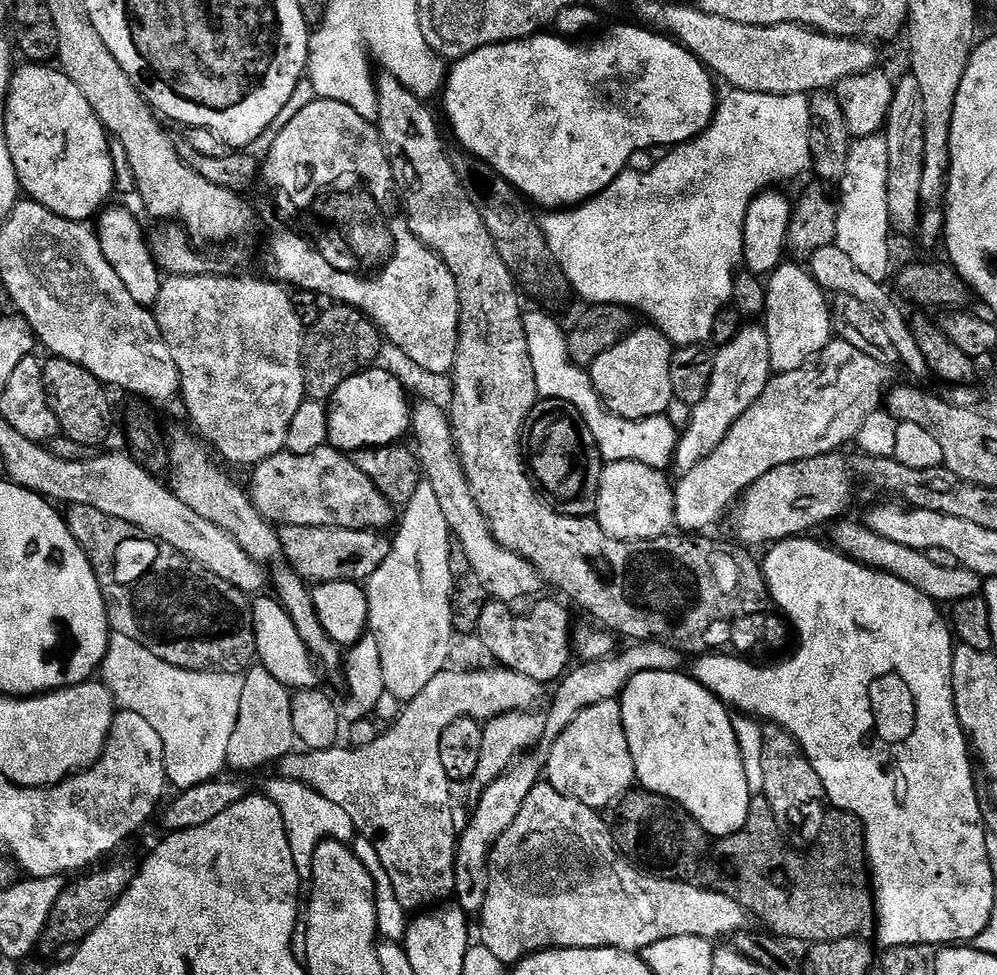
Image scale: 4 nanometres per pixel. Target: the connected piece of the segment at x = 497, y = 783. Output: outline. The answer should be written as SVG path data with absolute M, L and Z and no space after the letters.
M536 754L529 755L514 764L503 775L499 776L490 786L484 788L480 793L480 801L468 820L468 825L463 825L458 836L456 846L456 891L454 893L455 903L468 914L478 914L484 909L486 894L488 893L488 866L492 858L492 850L496 847L498 838L514 826L530 790L541 783L542 760Z

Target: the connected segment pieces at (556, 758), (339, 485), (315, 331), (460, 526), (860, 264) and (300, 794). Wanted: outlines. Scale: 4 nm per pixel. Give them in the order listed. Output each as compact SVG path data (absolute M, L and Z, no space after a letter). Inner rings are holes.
M619 699L598 702L598 706L590 706L566 726L560 737L551 741L546 756L546 780L563 796L582 802L597 810L604 810L607 804L615 805L617 801L628 795L630 789L637 783L634 770L634 758L630 758L630 742L626 742L626 730L622 726L622 710Z
M325 446L310 454L279 452L251 469L252 504L264 519L277 525L293 524L307 528L353 528L388 530L398 520L397 509L354 466L351 455Z
M336 304L323 309L314 322L314 326L307 329L304 337L304 395L309 400L321 402L331 401L332 396L346 382L346 378L354 378L359 372L367 372L377 363L382 345L382 333L364 313L357 308L350 308L346 304Z
M416 404L412 414L411 435L416 435L415 451L426 482L434 486L434 494L438 494L438 502L446 514L448 529L452 531L459 551L466 554L474 574L478 574L478 582L487 590L493 600L513 602L519 596L528 596L532 592L532 576L534 569L526 558L506 550L494 538L488 529L488 520L482 514L478 502L474 502L474 494L468 485L464 468L460 464L460 454L454 439L452 422L447 411L444 412L436 404Z
M882 134L861 136L853 143L846 162L846 174L838 185L838 230L835 245L851 259L858 270L883 285L893 271L888 261L888 236L892 232L890 206L886 202L890 154L886 154L886 138Z
M275 779L269 782L266 795L269 800L274 801L282 814L290 850L294 854L294 866L298 870L301 881L311 881L314 850L318 850L318 846L323 840L351 841L357 835L356 827L350 814L346 814L346 810L342 810L342 806L334 806L334 802L330 802L330 798L322 798L322 794L310 790L310 786L293 780Z

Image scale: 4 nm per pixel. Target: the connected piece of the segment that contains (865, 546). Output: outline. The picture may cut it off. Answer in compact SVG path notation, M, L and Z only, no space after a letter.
M841 519L831 529L833 530L832 540L830 539L831 547L841 552L843 556L848 556L868 568L877 568L879 572L885 572L894 578L902 578L902 582L914 586L914 590L926 594L941 606L951 606L962 598L981 595L981 577L971 572L969 568L958 567L954 570L942 570L942 566L934 566L934 562L930 562L927 554L918 550L910 550L910 546L898 546L898 542L890 542L888 538L874 534L862 522L854 524L848 519Z

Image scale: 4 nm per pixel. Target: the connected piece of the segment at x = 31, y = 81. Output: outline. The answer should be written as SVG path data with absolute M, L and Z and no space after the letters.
M28 62L23 65L25 68L17 67L13 71L12 79L8 81L8 98L3 101L2 108L4 108L4 124L2 124L2 131L6 134L6 142L10 150L10 158L14 162L14 170L16 171L16 180L21 186L23 195L27 199L38 202L42 206L46 206L46 210L50 210L56 216L61 216L67 220L79 220L81 222L88 222L109 203L108 200L112 196L112 187L116 184L116 164L112 161L112 152L108 149L110 144L110 137L104 131L102 122L94 114L94 110L90 106L90 102L86 102L82 90L78 90L78 86L74 86L74 82L70 82L70 78L65 72L61 72L59 67L49 66L48 64L37 64L35 62Z

